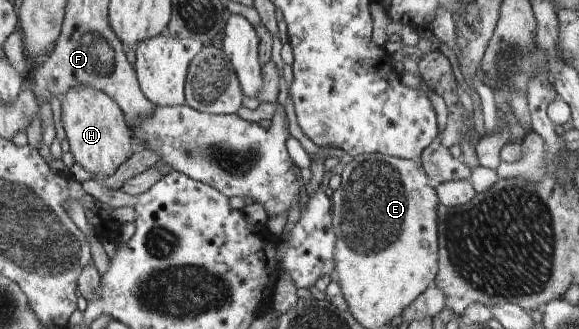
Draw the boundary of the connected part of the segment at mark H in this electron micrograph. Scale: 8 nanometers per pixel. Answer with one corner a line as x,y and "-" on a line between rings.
79,84
67,90
62,103
62,122
70,152
76,163
94,175
95,181
102,182
113,175
133,155
131,133
125,125
123,112
112,97
91,86

